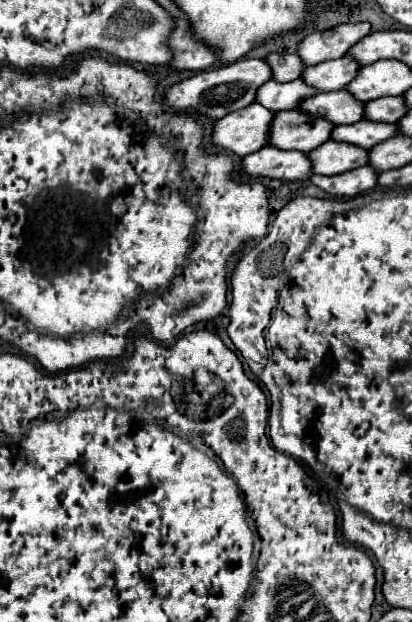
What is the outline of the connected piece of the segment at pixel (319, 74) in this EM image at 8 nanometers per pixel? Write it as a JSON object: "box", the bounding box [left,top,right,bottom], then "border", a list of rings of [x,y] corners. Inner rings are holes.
{"box":[300,55,360,91],"border":[[[346,55],[342,59],[324,61],[324,63],[306,67],[300,79],[318,91],[338,91],[338,89],[344,89],[354,79],[358,69],[360,65]]]}

